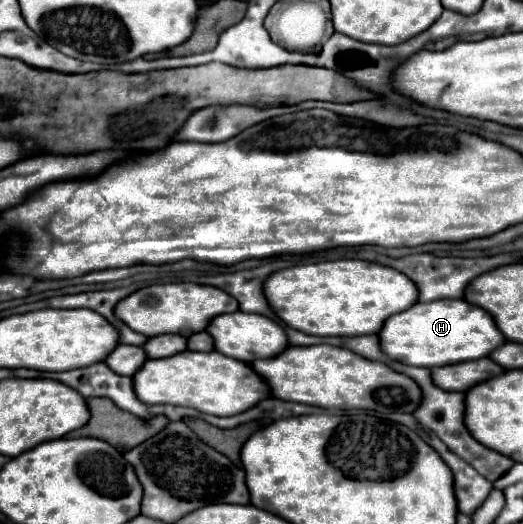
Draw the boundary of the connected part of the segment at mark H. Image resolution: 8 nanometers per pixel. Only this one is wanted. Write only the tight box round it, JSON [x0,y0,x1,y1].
[380,299,506,367]

